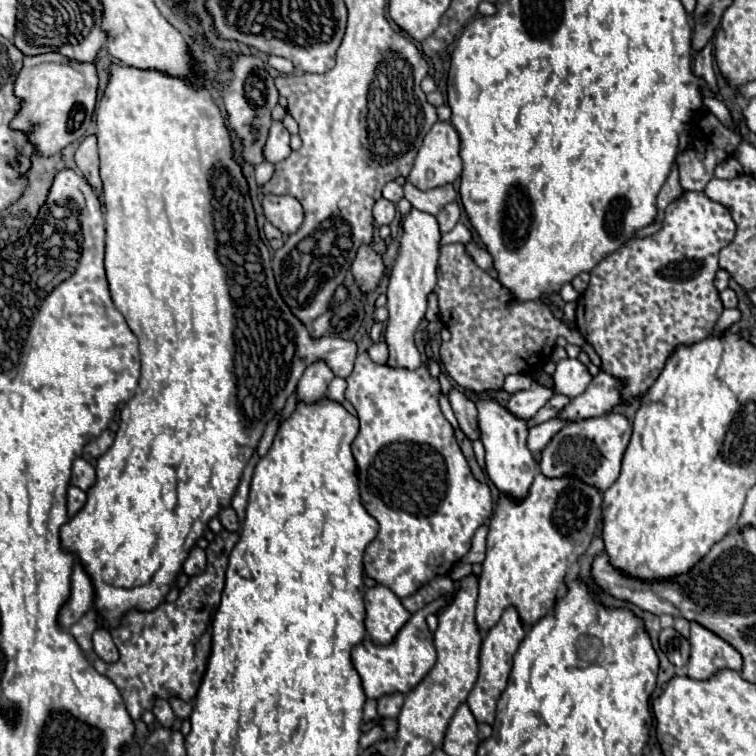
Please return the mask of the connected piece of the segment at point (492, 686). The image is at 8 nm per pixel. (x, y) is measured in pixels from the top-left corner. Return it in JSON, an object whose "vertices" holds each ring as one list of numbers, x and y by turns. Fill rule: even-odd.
{"vertices":[[506,608,500,622,484,636,482,650,480,650,480,676,478,676,474,688,468,696,468,702,466,702,478,722,486,722,490,726,494,724,496,704,498,704,500,694,506,688,508,674,512,670,512,656,518,650,518,644,520,644,522,638,524,638,524,628,522,628,522,622,520,622,518,612,514,608]]}

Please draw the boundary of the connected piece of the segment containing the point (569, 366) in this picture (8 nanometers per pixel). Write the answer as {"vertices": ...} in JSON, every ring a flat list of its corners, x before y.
{"vertices":[[566,358,566,360,560,360,556,366,554,392,564,394,568,398,576,398,588,388,590,380,592,380,592,376,580,360]]}

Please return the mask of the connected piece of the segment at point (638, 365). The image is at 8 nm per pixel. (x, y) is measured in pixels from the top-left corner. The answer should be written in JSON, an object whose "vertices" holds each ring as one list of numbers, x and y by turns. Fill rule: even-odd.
{"vertices":[[684,192,680,198,676,198,674,202,668,204,666,208,666,220,660,228,660,232,652,234,652,236,646,236,646,238,634,238,634,240,628,240,620,250,616,250,614,254,610,254,608,258,604,258,592,272,590,272,590,284,586,288,586,292,578,298,578,308,576,308,576,328,578,332,586,338,588,344,592,344,592,348,596,350,596,354,602,358,602,370,610,376,614,376,616,380,622,382,622,390,620,390,620,396,622,396,622,402,624,404,630,404,634,402,636,398,640,398,652,384,654,380,658,378,658,374,662,372,664,368,664,362,666,358,674,352,674,348,678,344,694,344,694,342,700,342,704,338,708,338,724,310,722,306,722,300,720,300,720,292,716,290,714,286,714,276,716,276,716,270,718,270,718,252,732,242,736,234,736,224,730,216,730,210,714,200,710,200,704,192]]}

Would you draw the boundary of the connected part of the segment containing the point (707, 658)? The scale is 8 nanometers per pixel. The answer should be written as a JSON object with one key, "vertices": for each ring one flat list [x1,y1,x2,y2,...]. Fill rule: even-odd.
{"vertices":[[696,622,692,624,690,646,692,650,688,660,688,676,694,680,708,680,724,668,742,668,742,656,726,640]]}

